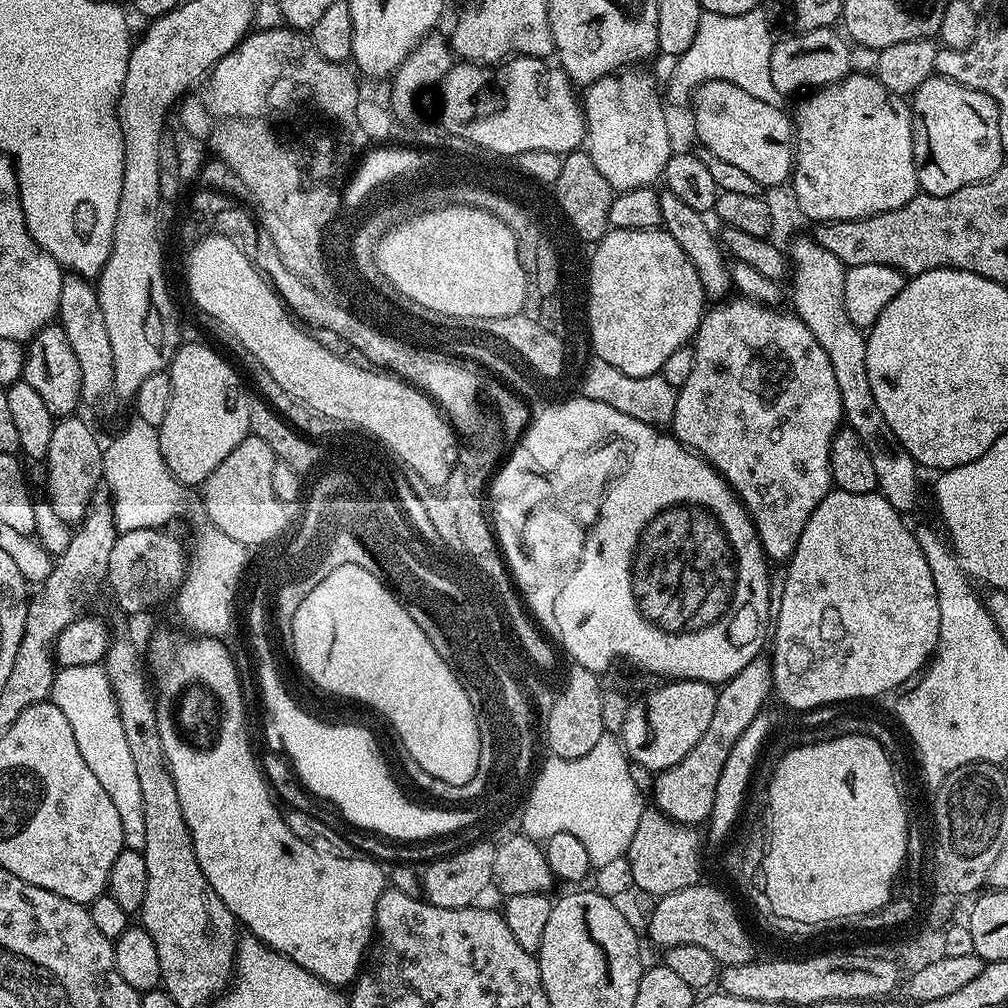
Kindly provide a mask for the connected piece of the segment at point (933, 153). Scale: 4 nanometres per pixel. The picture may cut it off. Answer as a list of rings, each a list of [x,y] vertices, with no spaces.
[[[933,74],[912,93],[910,107],[916,183],[921,193],[954,194],[954,190],[962,190],[962,186],[989,180],[1005,163],[1000,111],[990,94]]]

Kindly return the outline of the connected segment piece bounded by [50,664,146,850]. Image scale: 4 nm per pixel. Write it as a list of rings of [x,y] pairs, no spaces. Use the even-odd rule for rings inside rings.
[[[100,664],[90,666],[70,666],[60,668],[52,683],[51,703],[66,714],[70,722],[70,730],[74,730],[74,742],[78,742],[78,750],[90,771],[98,777],[98,783],[110,794],[114,807],[118,810],[118,819],[122,822],[122,838],[124,847],[143,849],[146,842],[146,821],[142,814],[142,789],[138,783],[138,774],[134,767],[134,757],[130,754],[130,746],[126,743],[126,733],[122,728],[120,708],[116,704],[116,696],[112,692],[112,683],[108,681],[108,673]]]

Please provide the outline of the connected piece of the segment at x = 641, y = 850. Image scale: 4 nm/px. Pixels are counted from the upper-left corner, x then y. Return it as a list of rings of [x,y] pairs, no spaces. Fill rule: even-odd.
[[[646,806],[628,847],[627,858],[633,871],[634,886],[659,898],[699,883],[702,878],[702,836],[697,832],[695,827],[677,824],[664,816],[655,806]]]

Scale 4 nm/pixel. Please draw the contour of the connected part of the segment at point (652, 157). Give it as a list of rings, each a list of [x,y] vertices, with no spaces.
[[[629,66],[621,68],[618,72],[611,72],[608,76],[598,78],[593,84],[587,85],[582,92],[582,107],[584,109],[584,119],[586,121],[586,151],[590,158],[593,159],[594,166],[598,168],[598,172],[606,178],[606,182],[616,192],[625,192],[626,190],[634,190],[635,188],[646,188],[655,185],[657,181],[664,175],[664,167],[666,162],[674,154],[674,147],[672,148],[672,132],[668,129],[668,116],[664,113],[665,101],[662,99],[662,92],[656,89],[656,80],[648,72],[643,72],[643,67]]]

